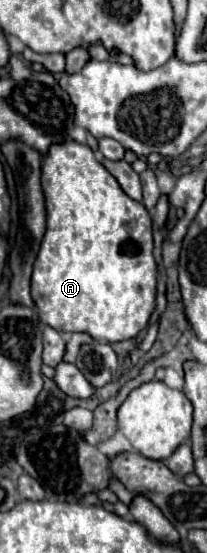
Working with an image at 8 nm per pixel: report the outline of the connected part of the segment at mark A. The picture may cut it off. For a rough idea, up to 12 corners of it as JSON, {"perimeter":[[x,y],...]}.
{"perimeter":[[88,146],[42,164],[44,324],[116,344],[156,304],[152,218]]}

